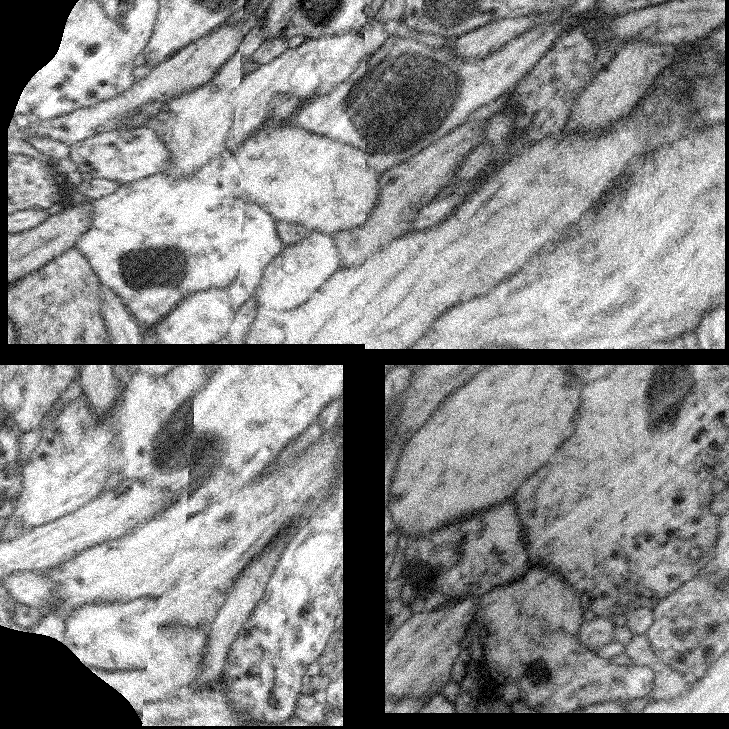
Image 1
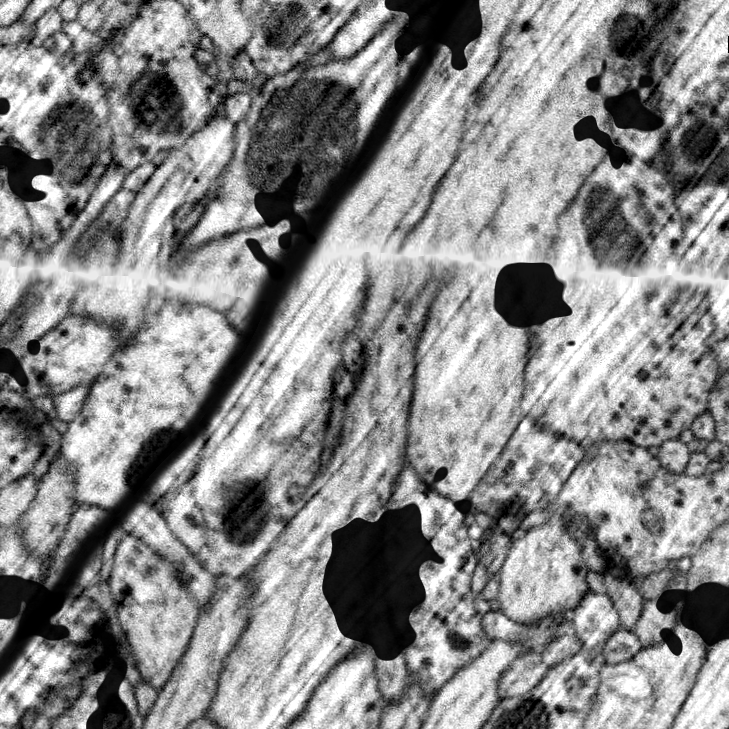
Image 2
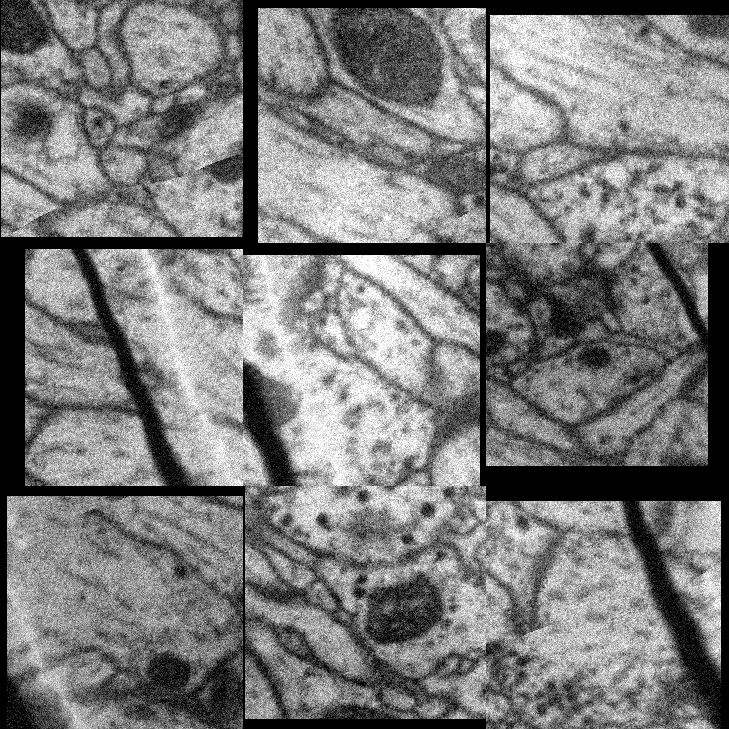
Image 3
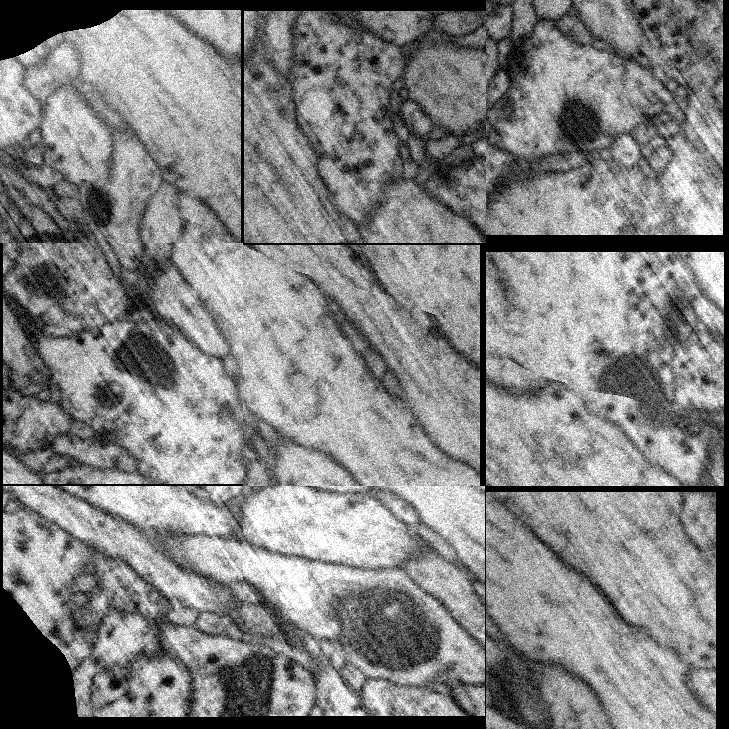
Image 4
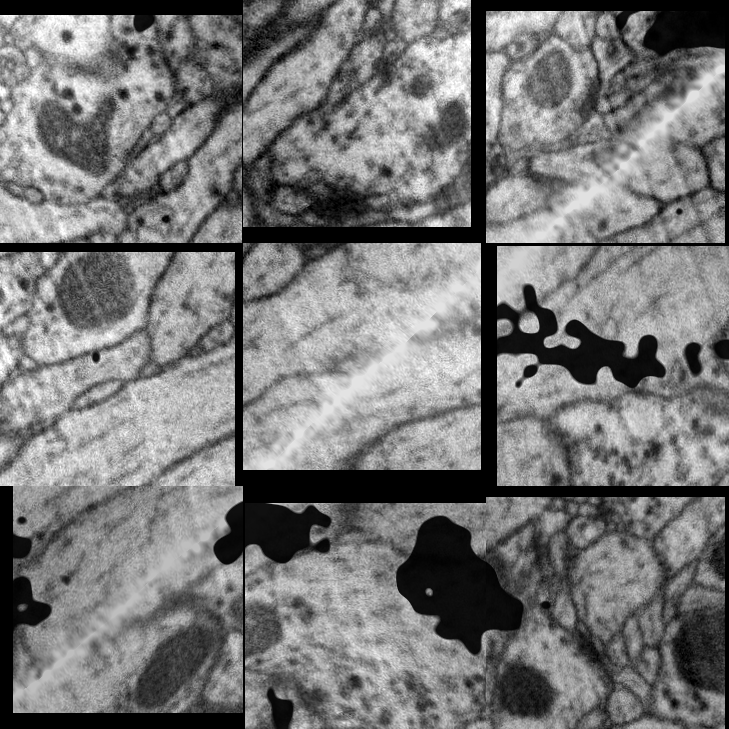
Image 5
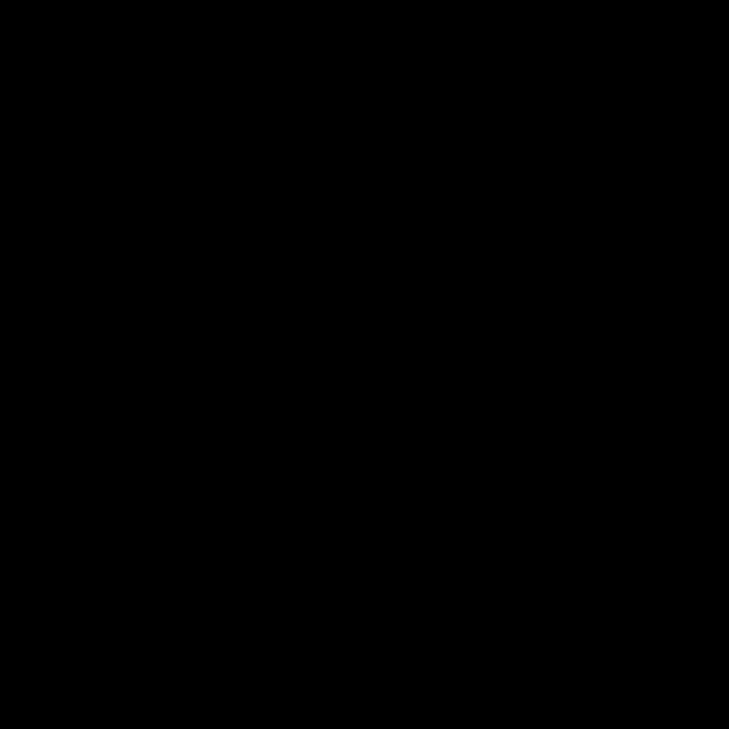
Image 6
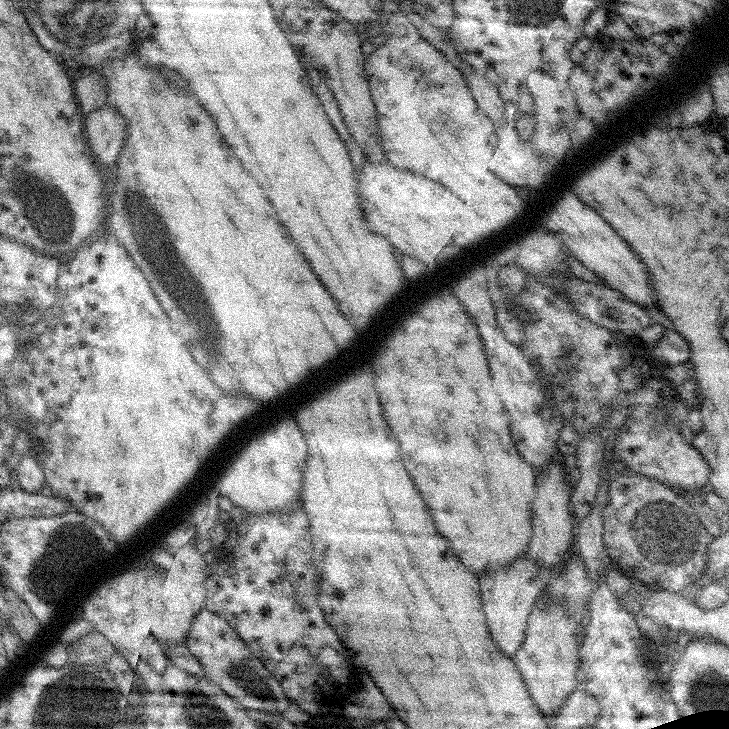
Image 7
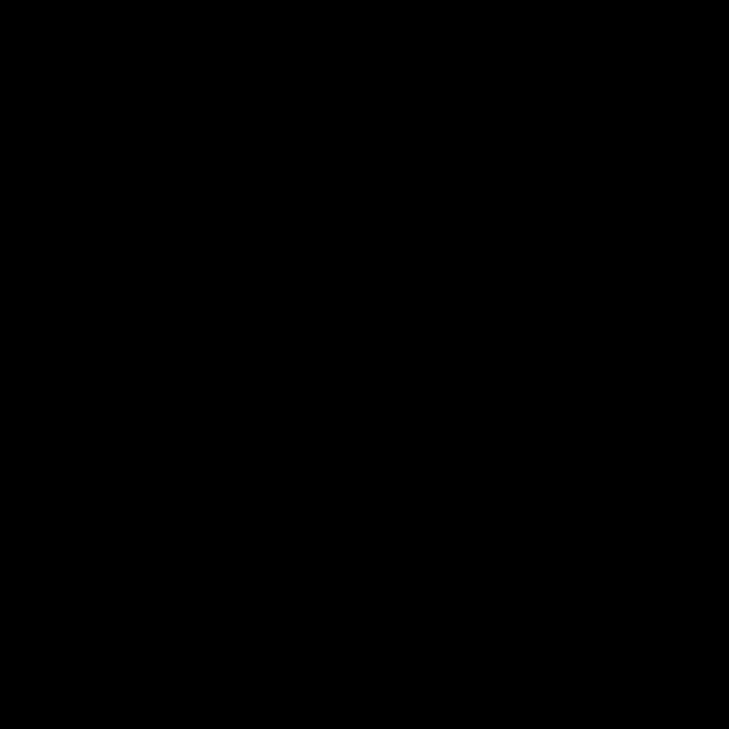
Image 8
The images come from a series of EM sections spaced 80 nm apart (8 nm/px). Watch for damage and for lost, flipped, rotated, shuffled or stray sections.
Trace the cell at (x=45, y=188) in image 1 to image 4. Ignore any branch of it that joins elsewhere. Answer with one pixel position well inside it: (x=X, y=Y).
(x=24, y=422)

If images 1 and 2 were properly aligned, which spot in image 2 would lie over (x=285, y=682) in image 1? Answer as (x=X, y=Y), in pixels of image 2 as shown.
(x=457, y=616)

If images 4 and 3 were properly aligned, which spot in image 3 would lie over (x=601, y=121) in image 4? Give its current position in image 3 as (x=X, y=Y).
(x=232, y=186)

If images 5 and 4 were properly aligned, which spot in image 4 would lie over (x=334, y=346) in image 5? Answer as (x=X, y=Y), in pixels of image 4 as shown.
(x=381, y=411)

